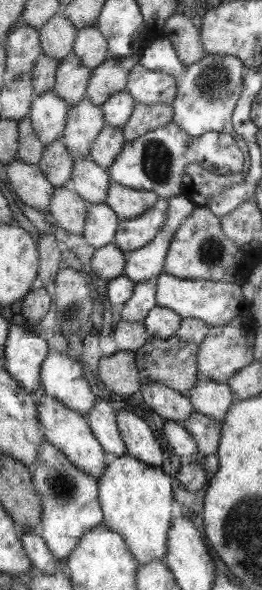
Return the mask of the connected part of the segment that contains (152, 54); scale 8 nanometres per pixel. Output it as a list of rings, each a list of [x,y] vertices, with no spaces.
[[[155,37],[137,59],[143,68],[159,72],[169,71],[176,80],[176,98],[173,99],[172,122],[189,136],[206,132],[233,134],[232,114],[243,90],[246,66],[236,56],[207,54],[195,64],[179,65],[174,59],[172,46],[165,37]]]

